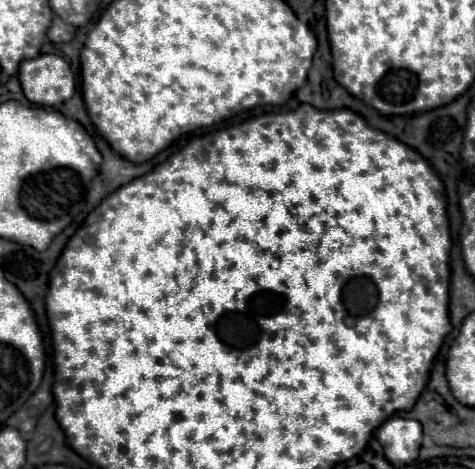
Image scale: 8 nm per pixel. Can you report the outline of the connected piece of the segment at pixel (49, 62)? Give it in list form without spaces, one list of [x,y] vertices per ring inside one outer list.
[[[39,55],[21,63],[19,81],[25,97],[41,107],[59,107],[75,93],[73,73],[59,55]]]

